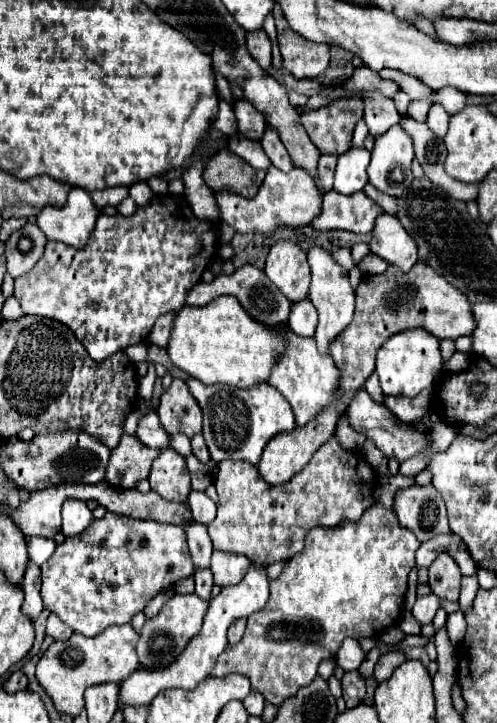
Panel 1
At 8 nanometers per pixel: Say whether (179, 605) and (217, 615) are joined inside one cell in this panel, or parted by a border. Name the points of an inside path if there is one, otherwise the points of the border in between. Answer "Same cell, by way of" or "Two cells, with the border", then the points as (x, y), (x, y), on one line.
Two cells, with the border (140, 668), (160, 669), (164, 666), (169, 666), (169, 663), (172, 663), (185, 650), (188, 642), (201, 630), (205, 613), (209, 610), (209, 602)

